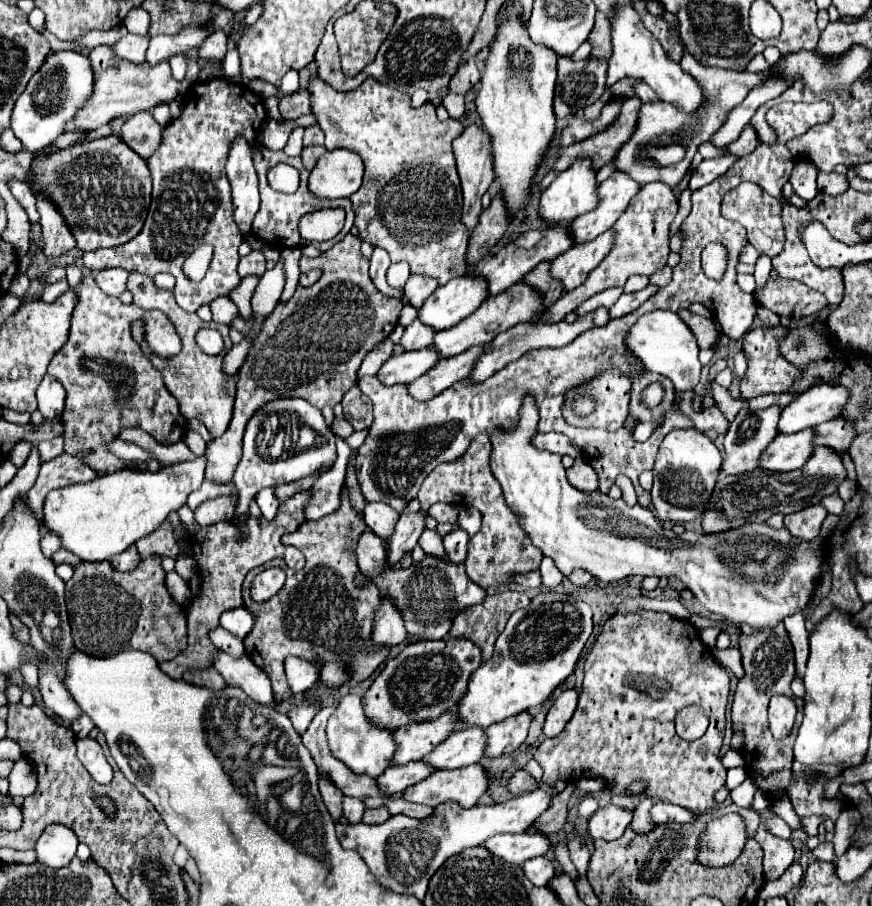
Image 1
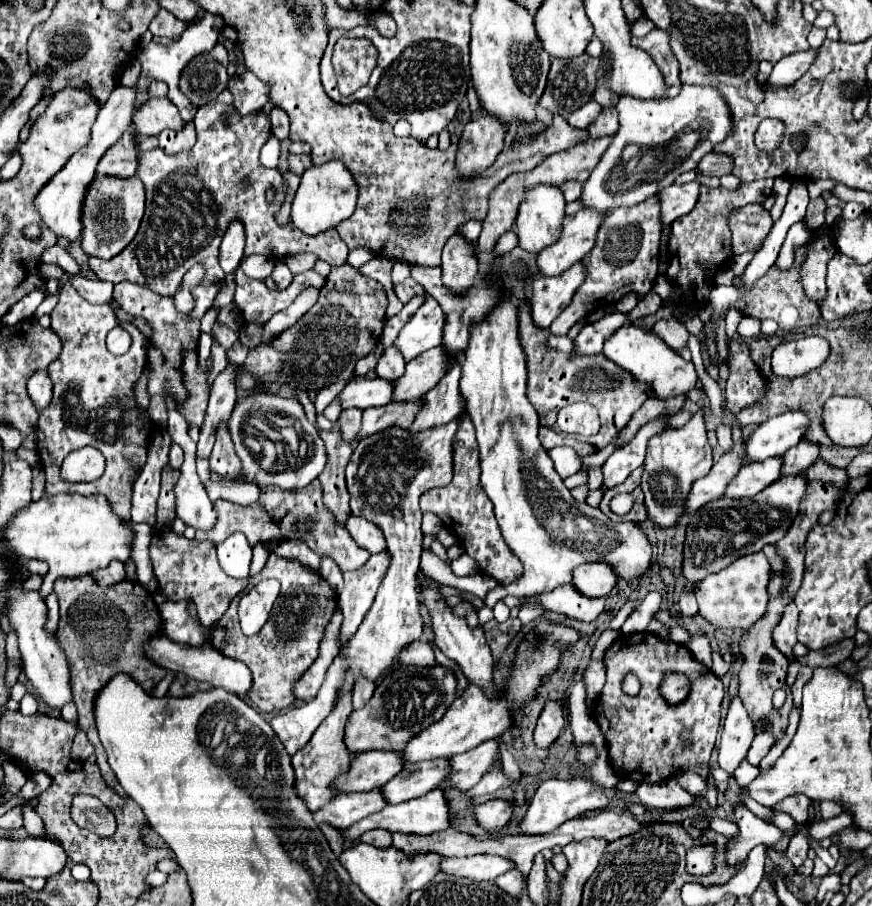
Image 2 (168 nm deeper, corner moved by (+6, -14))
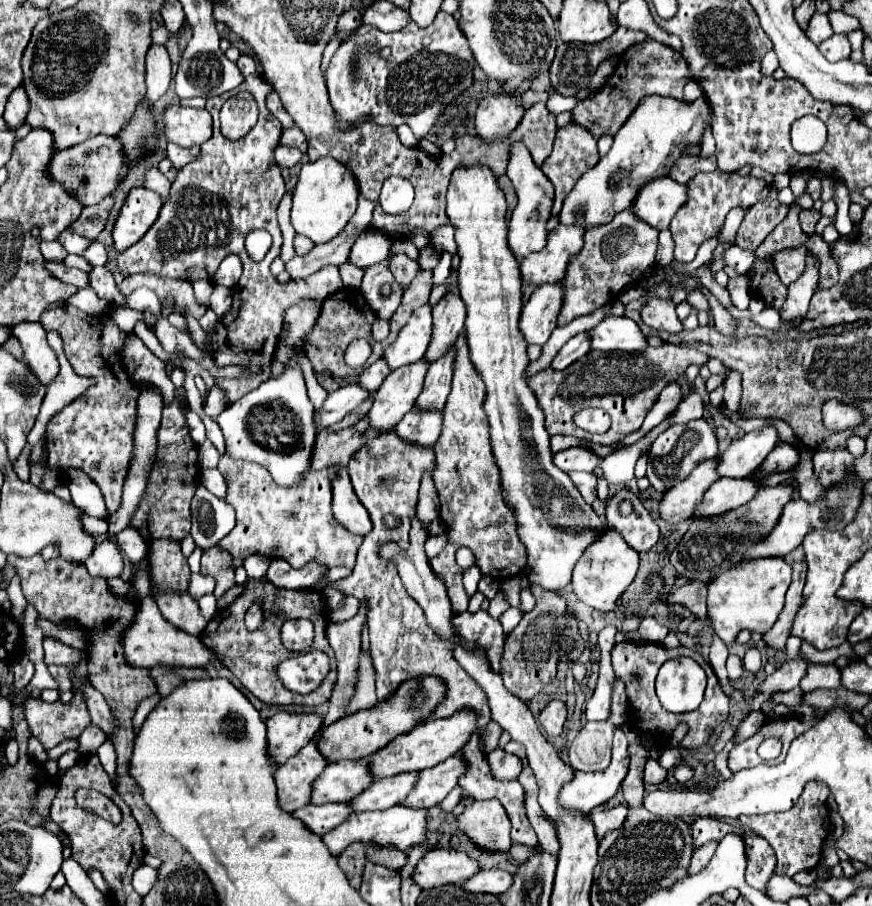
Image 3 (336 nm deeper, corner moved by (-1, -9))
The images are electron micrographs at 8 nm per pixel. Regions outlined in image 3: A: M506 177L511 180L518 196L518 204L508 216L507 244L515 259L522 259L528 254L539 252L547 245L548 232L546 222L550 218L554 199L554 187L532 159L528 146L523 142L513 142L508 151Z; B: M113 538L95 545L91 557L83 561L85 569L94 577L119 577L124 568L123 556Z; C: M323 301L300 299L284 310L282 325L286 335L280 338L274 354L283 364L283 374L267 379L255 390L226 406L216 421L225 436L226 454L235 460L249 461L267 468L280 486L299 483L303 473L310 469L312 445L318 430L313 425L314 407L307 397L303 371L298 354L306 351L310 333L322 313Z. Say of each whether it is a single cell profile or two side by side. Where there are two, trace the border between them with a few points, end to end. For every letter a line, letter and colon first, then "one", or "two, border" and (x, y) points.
A: one
B: one
C: one

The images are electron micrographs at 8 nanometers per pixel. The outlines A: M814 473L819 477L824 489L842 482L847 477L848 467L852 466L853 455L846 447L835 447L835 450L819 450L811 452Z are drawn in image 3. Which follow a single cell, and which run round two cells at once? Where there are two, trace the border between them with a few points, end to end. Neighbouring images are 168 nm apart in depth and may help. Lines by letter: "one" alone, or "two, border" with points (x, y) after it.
A: one

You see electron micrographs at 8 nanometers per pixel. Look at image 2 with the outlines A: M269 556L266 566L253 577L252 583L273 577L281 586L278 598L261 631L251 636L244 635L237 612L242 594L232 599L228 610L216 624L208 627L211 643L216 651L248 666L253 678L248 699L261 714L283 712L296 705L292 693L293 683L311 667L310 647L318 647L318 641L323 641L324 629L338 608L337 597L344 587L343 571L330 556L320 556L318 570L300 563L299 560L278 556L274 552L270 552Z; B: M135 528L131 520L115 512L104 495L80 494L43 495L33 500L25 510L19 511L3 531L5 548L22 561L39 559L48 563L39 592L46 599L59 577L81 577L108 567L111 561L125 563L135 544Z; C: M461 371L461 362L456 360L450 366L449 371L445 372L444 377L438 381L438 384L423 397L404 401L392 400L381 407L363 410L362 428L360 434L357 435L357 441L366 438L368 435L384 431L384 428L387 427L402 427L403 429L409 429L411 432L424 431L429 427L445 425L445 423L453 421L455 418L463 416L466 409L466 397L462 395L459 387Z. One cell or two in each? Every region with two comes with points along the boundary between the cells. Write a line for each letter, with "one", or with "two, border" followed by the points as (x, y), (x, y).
A: two, border (318, 570), (329, 583), (336, 597)
B: one
C: two, border (424, 396), (423, 404), (409, 428)

